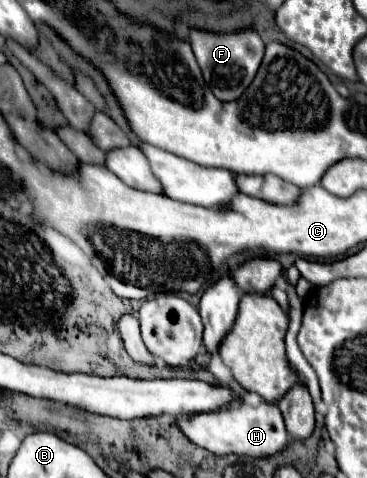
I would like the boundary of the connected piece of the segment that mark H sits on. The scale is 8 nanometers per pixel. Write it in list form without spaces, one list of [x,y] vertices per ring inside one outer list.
[[[262,402],[258,406],[240,404],[232,410],[196,414],[192,422],[178,422],[180,430],[200,448],[212,452],[214,456],[244,456],[244,458],[270,458],[284,452],[290,444],[290,436],[284,426],[282,412],[278,404]]]

